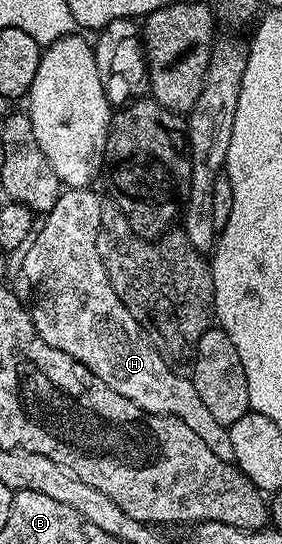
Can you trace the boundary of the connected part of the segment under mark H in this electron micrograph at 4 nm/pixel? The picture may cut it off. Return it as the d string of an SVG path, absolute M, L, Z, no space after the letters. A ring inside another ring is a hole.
M91 188L64 189L59 199L53 204L53 208L45 214L29 245L22 251L23 274L27 277L32 292L35 293L35 306L30 307L31 319L41 340L73 356L81 364L85 364L85 368L89 368L101 381L109 384L113 392L125 396L125 400L137 404L137 408L141 408L147 414L168 414L177 416L177 420L185 420L185 424L193 428L194 434L215 455L221 456L221 460L226 462L234 462L228 427L213 420L209 408L205 408L201 396L197 396L197 388L191 383L190 377L167 363L159 349L151 343L151 338L143 325L131 315L129 308L125 308L125 304L121 304L117 292L113 292L113 284L97 252L97 236L103 202L93 191L94 189Z

